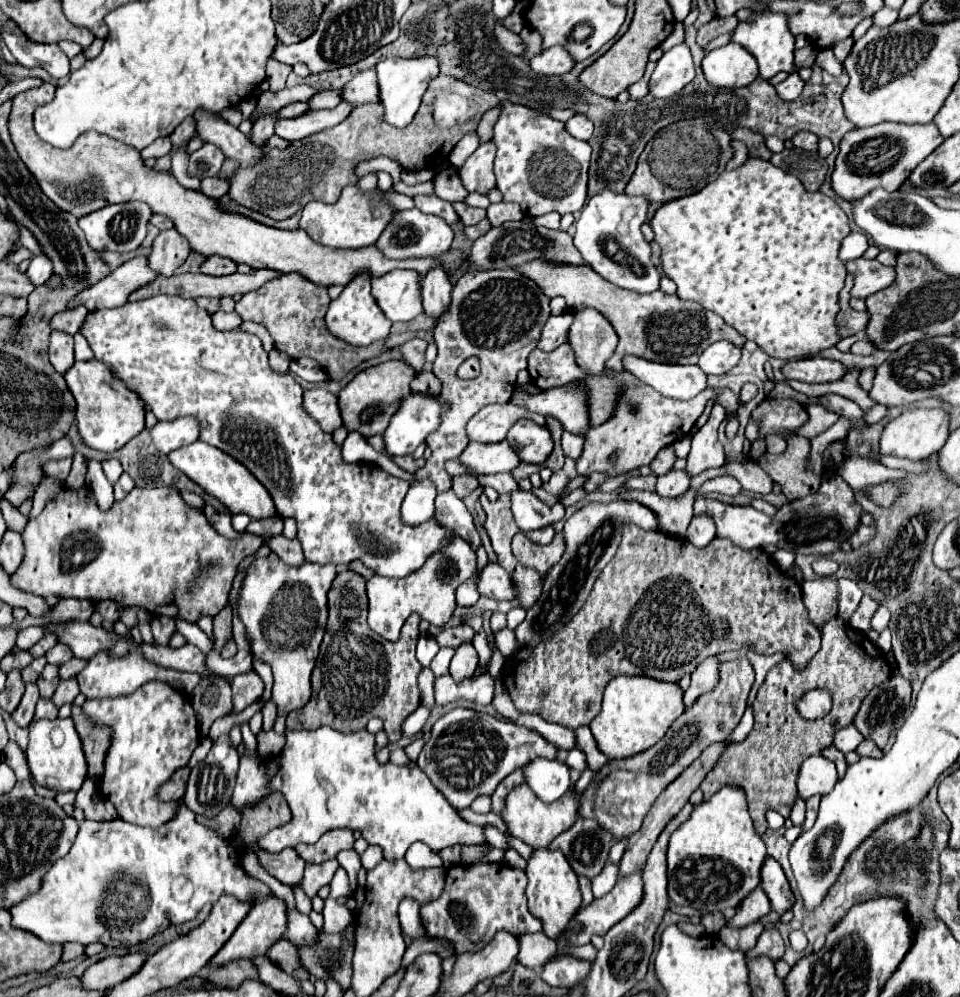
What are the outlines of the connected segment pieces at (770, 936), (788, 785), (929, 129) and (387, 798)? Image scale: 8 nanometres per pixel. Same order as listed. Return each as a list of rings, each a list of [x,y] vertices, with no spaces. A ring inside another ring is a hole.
[[[766,928],[760,938],[758,944],[754,946],[754,950],[748,950],[746,956],[750,958],[758,958],[758,956],[768,956],[772,962],[778,962],[784,954],[784,940],[780,936],[780,932],[776,928]]]
[[[840,616],[828,620],[828,624],[822,626],[822,648],[802,672],[794,670],[788,660],[782,660],[768,672],[752,704],[754,728],[742,744],[728,746],[722,752],[718,764],[700,784],[704,800],[712,798],[722,786],[742,788],[754,828],[762,836],[768,828],[764,816],[766,810],[776,810],[784,818],[790,816],[790,810],[796,802],[796,776],[802,760],[820,754],[826,746],[830,746],[834,732],[852,724],[866,694],[874,686],[888,680],[888,676],[890,664],[886,662],[886,656],[878,652],[876,644],[866,634],[856,632]],[[818,686],[830,692],[834,706],[826,718],[818,722],[804,722],[794,708],[794,700]]]
[[[882,122],[868,128],[854,128],[840,142],[836,168],[832,172],[832,188],[844,200],[856,200],[870,192],[870,188],[898,190],[910,172],[944,142],[936,124],[900,124]]]
[[[332,728],[318,730],[286,730],[286,744],[280,752],[280,768],[274,776],[266,772],[266,760],[258,754],[242,756],[236,788],[232,794],[232,806],[242,812],[244,808],[254,808],[260,800],[270,796],[272,792],[282,792],[292,810],[292,820],[284,828],[274,828],[258,840],[258,848],[266,852],[280,852],[284,848],[294,848],[296,844],[314,844],[324,832],[336,828],[350,828],[362,832],[364,840],[372,846],[380,846],[384,860],[404,858],[406,850],[414,842],[424,842],[434,854],[440,850],[460,844],[460,846],[486,846],[488,840],[484,836],[482,826],[468,824],[460,818],[458,810],[448,804],[448,800],[430,784],[428,776],[414,764],[394,766],[394,764],[378,764],[374,758],[374,742],[370,740],[370,732],[360,730],[354,734],[340,734]]]

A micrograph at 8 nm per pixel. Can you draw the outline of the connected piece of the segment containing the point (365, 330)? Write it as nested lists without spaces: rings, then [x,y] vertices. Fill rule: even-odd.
[[[356,276],[342,290],[342,294],[330,302],[324,320],[326,320],[326,330],[350,346],[370,346],[378,340],[386,340],[390,336],[390,326],[392,326],[392,322],[386,320],[386,316],[382,316],[382,310],[374,306],[374,298],[370,296],[370,276]]]

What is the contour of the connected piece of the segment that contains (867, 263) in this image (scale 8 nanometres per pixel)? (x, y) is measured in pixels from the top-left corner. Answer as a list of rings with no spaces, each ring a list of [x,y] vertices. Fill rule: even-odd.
[[[866,258],[846,262],[846,270],[850,274],[854,274],[852,296],[862,298],[862,300],[868,298],[870,294],[876,294],[876,292],[888,288],[896,278],[894,268],[884,266],[878,260],[866,260]]]

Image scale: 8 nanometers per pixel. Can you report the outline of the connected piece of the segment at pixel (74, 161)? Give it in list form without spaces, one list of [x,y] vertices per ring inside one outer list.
[[[42,84],[38,88],[30,88],[22,94],[18,94],[12,100],[12,112],[8,120],[10,136],[16,146],[18,156],[26,164],[26,168],[34,174],[38,180],[42,192],[58,204],[64,212],[74,214],[76,218],[82,218],[90,212],[96,212],[104,206],[118,204],[118,202],[130,202],[140,200],[150,204],[150,208],[156,214],[168,216],[176,230],[190,242],[192,250],[202,256],[224,256],[234,260],[236,264],[248,264],[252,268],[270,268],[282,274],[296,272],[302,278],[330,288],[334,284],[346,286],[356,274],[370,274],[372,278],[380,278],[396,268],[414,270],[418,278],[422,280],[430,270],[442,268],[448,276],[454,272],[460,272],[462,268],[470,270],[468,266],[468,254],[464,250],[446,250],[440,256],[428,256],[428,258],[408,258],[408,260],[390,260],[382,254],[382,250],[370,246],[370,248],[358,248],[350,252],[334,252],[330,248],[322,248],[322,244],[316,244],[310,240],[310,236],[304,230],[278,230],[264,224],[258,224],[246,216],[240,214],[228,214],[222,212],[216,204],[216,200],[206,198],[202,192],[186,190],[182,188],[176,178],[170,172],[154,172],[144,166],[140,152],[136,148],[130,148],[118,140],[112,140],[108,136],[102,136],[98,132],[94,134],[82,134],[72,148],[60,150],[44,140],[40,140],[34,132],[32,118],[34,110],[38,106],[48,104],[54,98],[56,88],[52,84]]]

